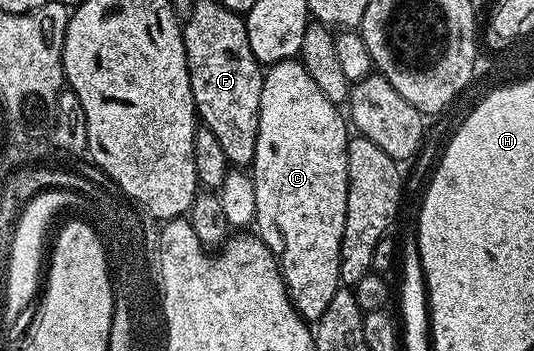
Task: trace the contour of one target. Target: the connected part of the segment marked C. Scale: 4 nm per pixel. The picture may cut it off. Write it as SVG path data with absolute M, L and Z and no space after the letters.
M299 58L295 59L284 59L280 63L273 63L267 68L266 74L264 76L264 92L262 93L262 101L260 102L260 132L256 138L256 158L254 160L254 167L257 167L260 170L260 175L258 174L259 182L262 184L264 182L264 187L268 190L268 195L272 198L272 207L276 210L276 227L280 230L280 239L284 242L284 259L282 255L282 274L284 277L284 282L288 284L289 294L292 296L292 300L295 303L297 310L301 315L304 316L305 320L308 321L319 321L322 316L326 313L330 304L332 304L332 299L336 295L337 291L341 290L342 280L340 277L340 259L343 258L343 241L344 241L344 230L346 229L346 219L348 213L348 141L350 138L350 132L348 132L348 127L350 131L350 123L347 118L344 119L340 116L341 109L335 102L332 102L328 99L327 93L319 87L318 83L315 81L315 78L310 74L307 68L304 66L303 62Z

